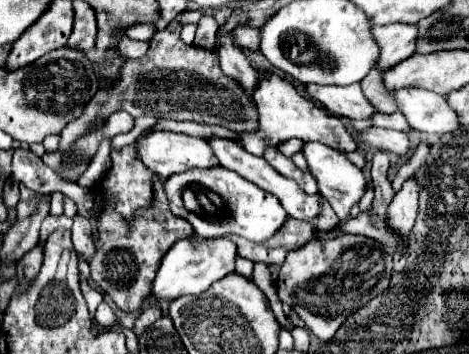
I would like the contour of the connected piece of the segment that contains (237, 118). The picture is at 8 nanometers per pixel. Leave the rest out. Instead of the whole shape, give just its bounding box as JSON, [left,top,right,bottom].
[61,21,259,151]

